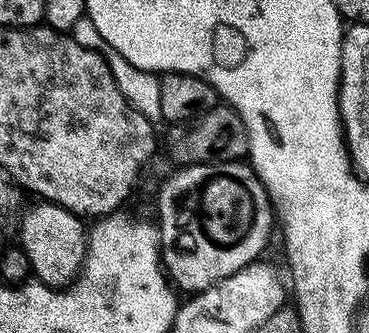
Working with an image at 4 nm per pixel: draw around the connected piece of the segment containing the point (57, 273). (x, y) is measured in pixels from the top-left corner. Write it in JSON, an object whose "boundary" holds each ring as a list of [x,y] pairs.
{"boundary":[[[36,202],[33,208],[23,209],[18,225],[18,244],[26,258],[30,258],[32,276],[39,283],[63,290],[80,275],[84,258],[88,255],[88,232],[84,224],[81,217],[57,204]]]}

